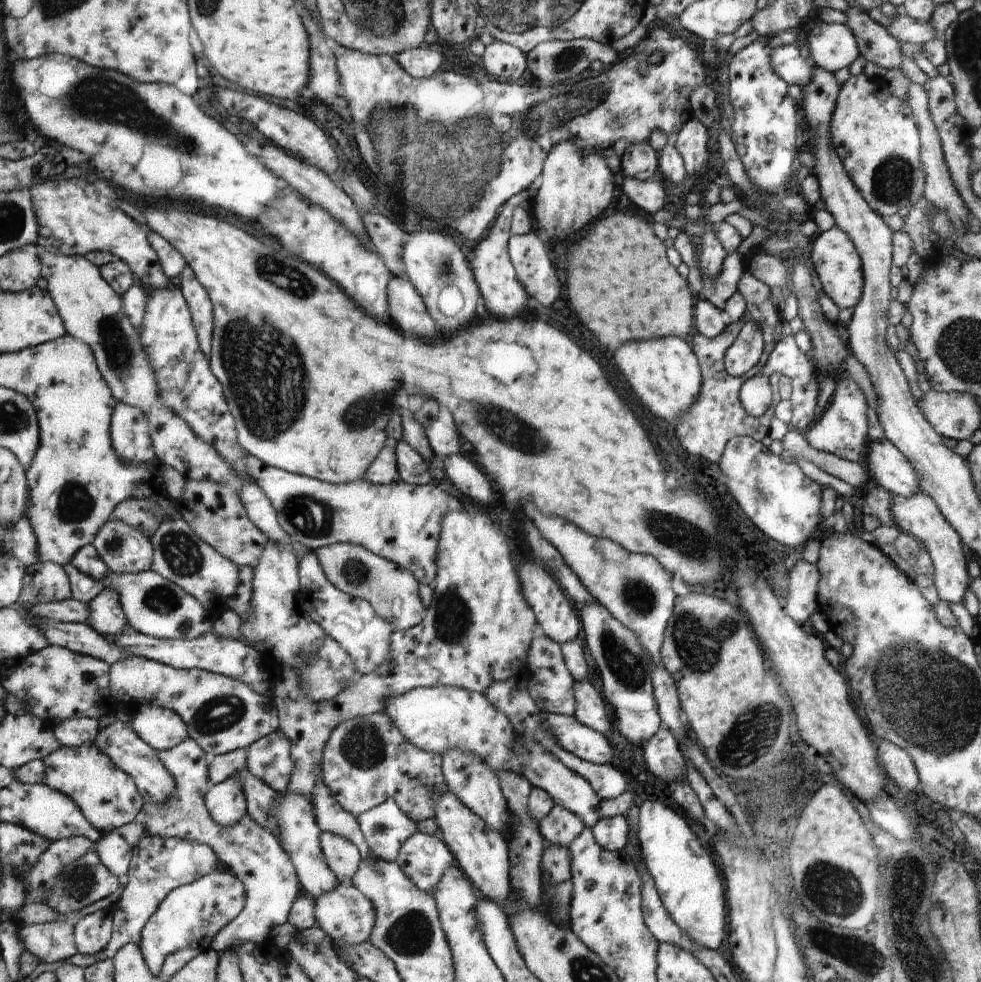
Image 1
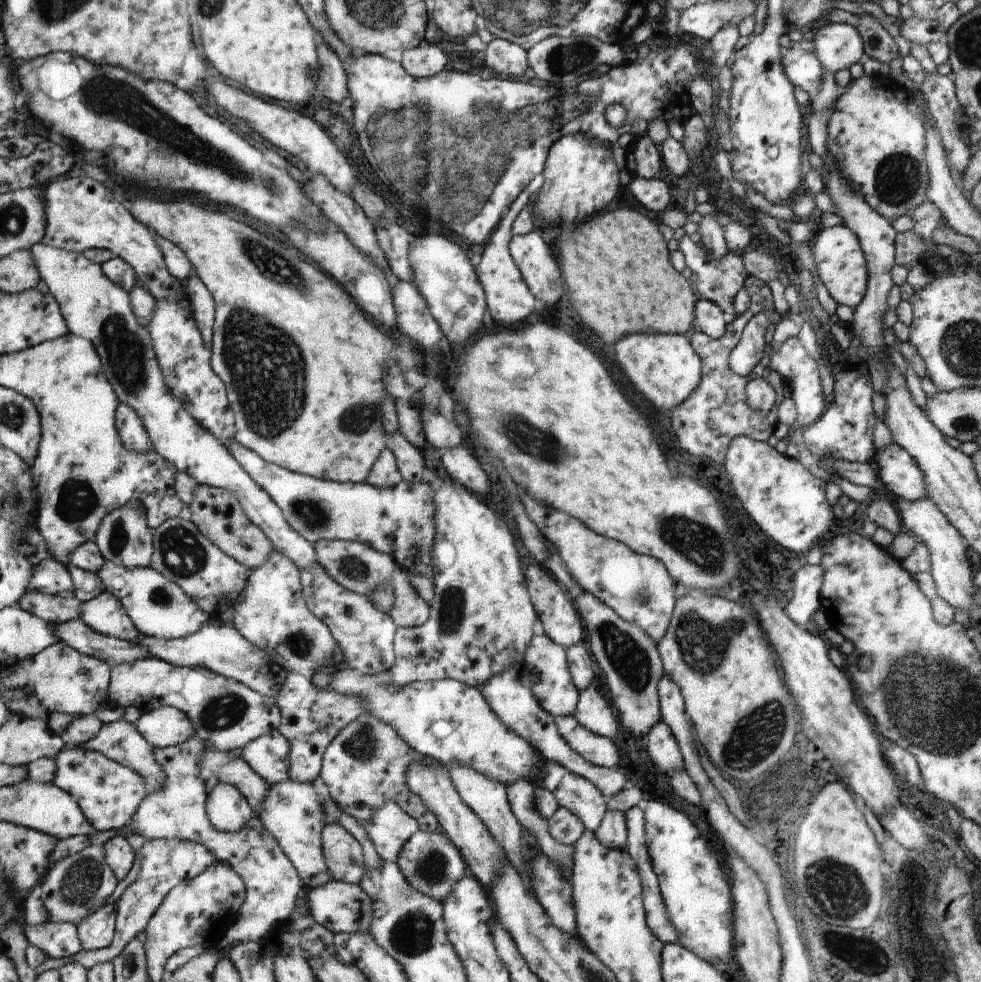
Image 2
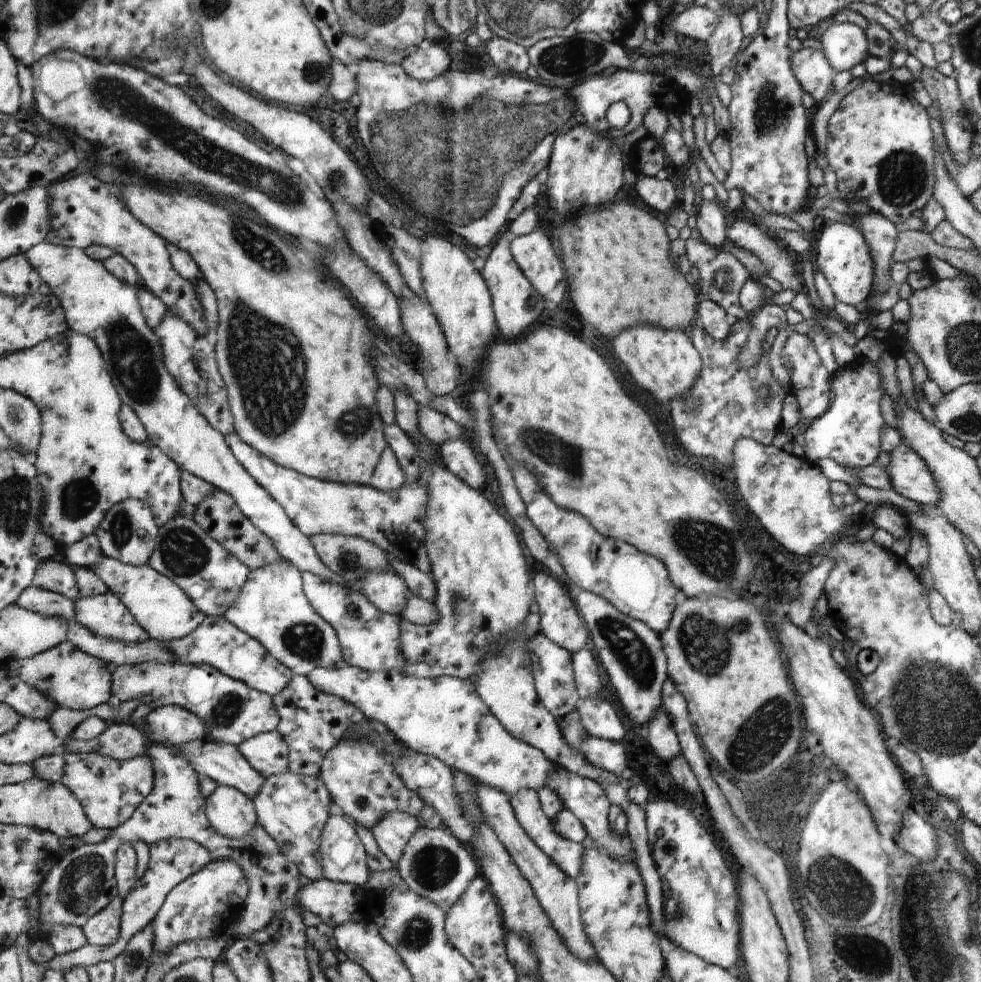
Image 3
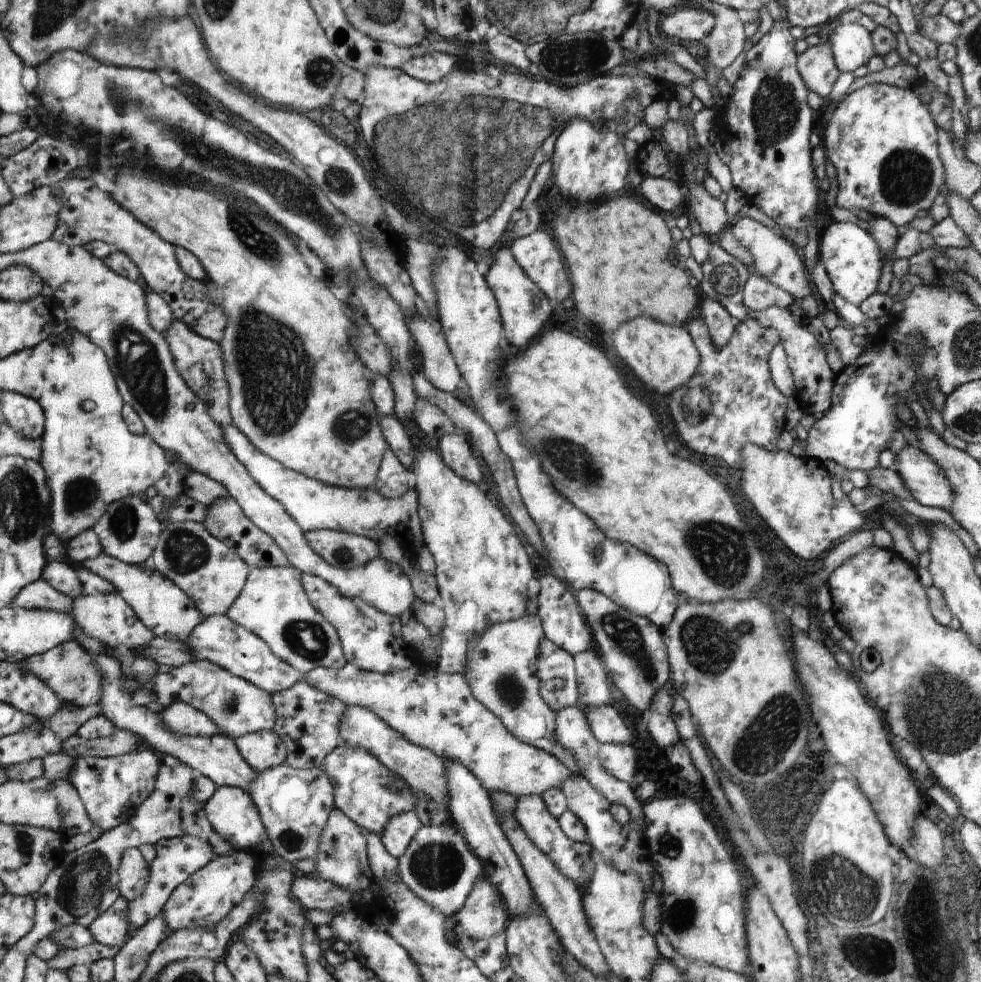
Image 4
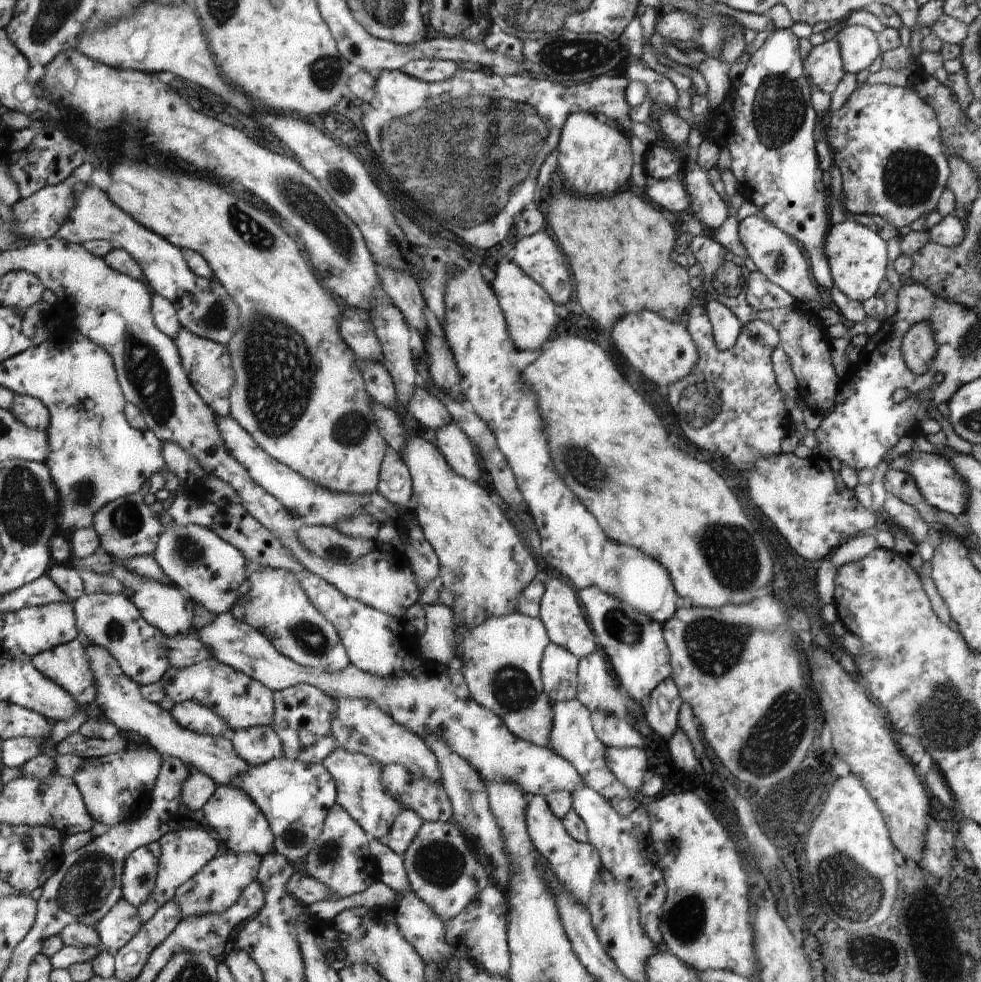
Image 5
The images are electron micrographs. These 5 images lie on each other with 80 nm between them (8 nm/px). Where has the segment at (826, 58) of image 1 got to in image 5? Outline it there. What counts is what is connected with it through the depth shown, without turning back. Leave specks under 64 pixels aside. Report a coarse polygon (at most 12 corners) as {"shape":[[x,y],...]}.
{"shape":[[847,24],[835,39],[845,72],[857,74],[881,54],[876,34]]}

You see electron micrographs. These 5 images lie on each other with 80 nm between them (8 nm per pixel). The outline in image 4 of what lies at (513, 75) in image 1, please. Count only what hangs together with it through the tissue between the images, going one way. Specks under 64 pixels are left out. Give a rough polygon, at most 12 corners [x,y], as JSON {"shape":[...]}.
{"shape":[[497,35],[485,48],[510,69],[526,72],[526,44]]}

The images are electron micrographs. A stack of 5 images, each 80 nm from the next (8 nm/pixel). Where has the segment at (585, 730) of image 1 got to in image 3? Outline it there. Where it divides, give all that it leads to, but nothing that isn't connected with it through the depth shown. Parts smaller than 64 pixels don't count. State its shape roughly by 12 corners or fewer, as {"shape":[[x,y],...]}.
{"shape":[[588,735],[582,756],[596,768],[626,776],[620,742]]}

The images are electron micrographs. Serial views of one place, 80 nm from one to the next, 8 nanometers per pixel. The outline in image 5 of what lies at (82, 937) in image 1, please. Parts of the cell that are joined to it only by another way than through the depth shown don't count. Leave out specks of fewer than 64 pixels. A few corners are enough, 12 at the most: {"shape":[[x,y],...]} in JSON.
{"shape":[[122,898],[95,926],[116,954],[141,927],[137,908]]}

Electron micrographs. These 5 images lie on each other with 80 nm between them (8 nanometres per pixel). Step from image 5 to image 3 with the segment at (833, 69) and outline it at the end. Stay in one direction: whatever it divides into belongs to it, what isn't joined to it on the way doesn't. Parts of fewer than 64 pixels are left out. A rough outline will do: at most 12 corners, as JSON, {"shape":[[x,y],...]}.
{"shape":[[824,50],[792,53],[792,72],[816,104],[837,74]]}

